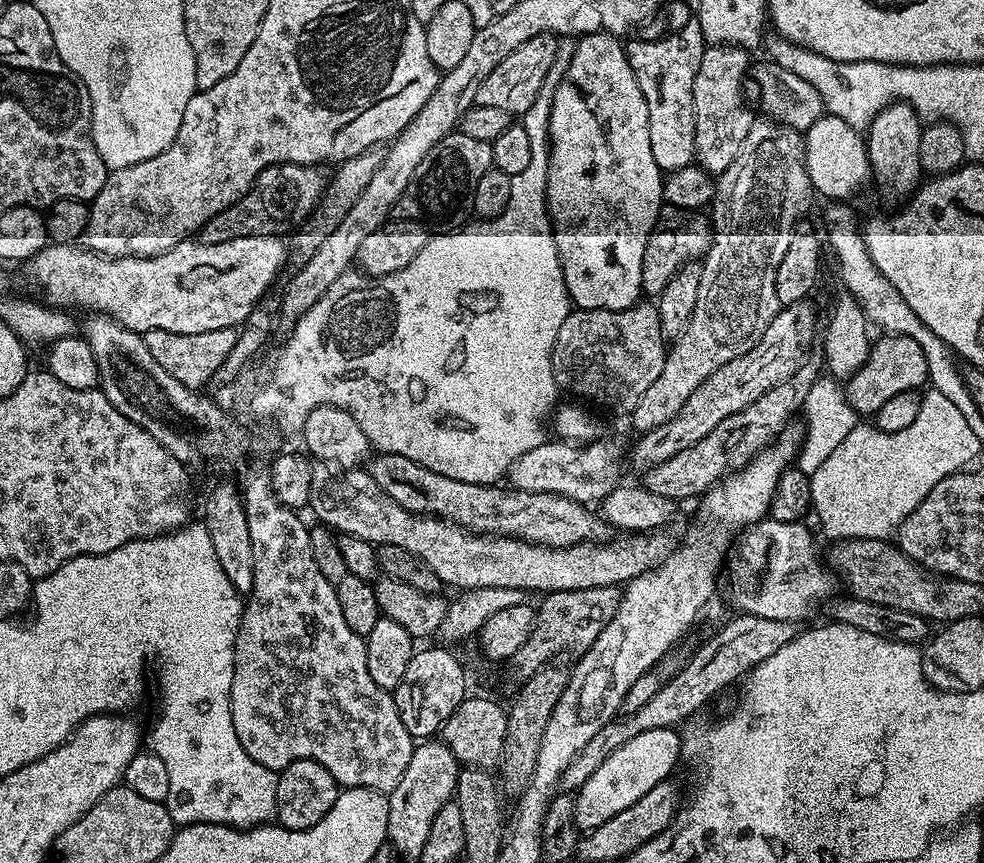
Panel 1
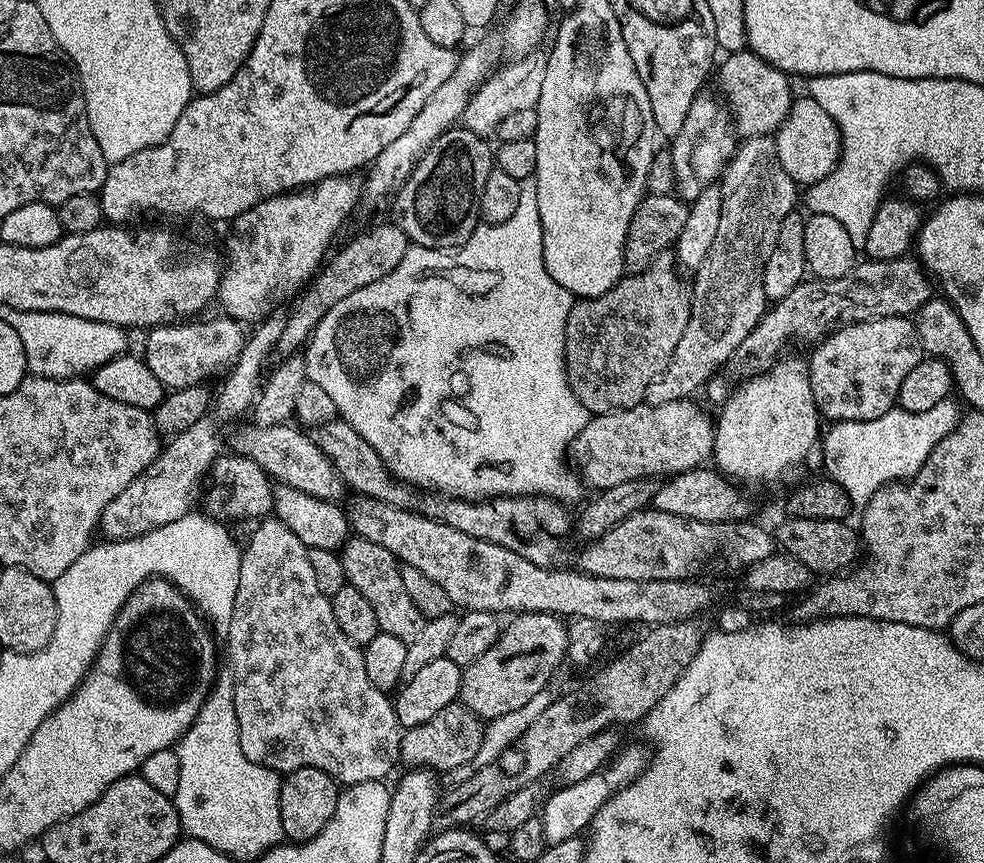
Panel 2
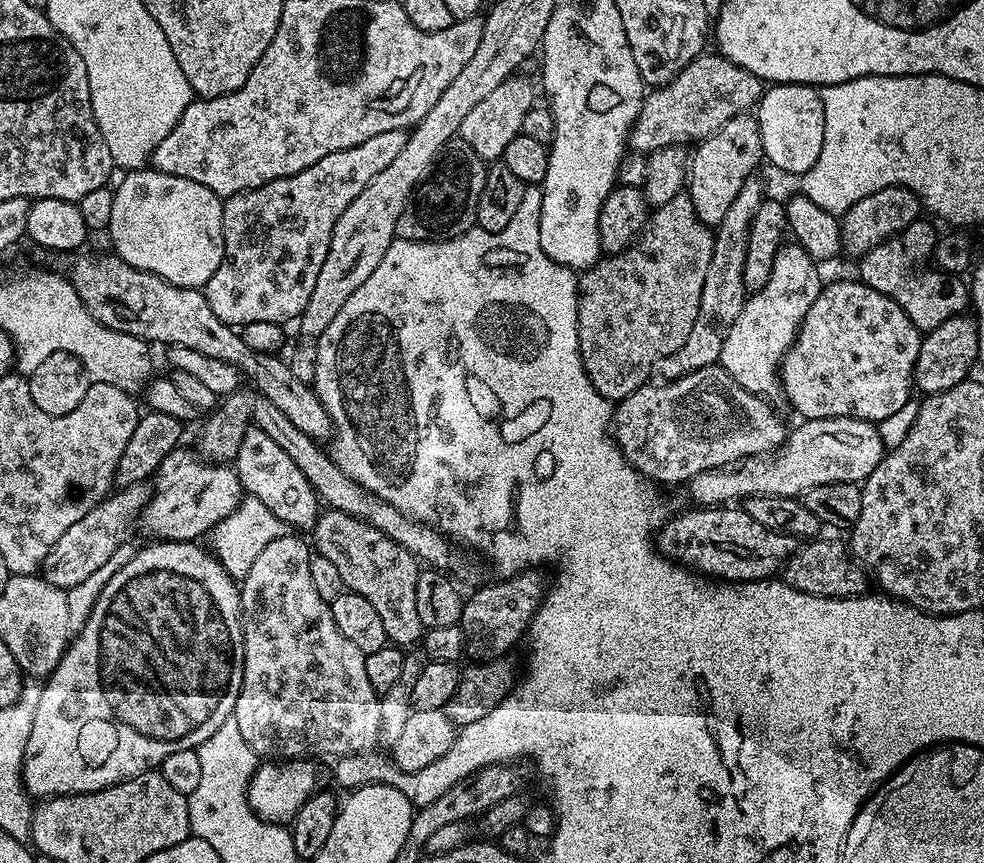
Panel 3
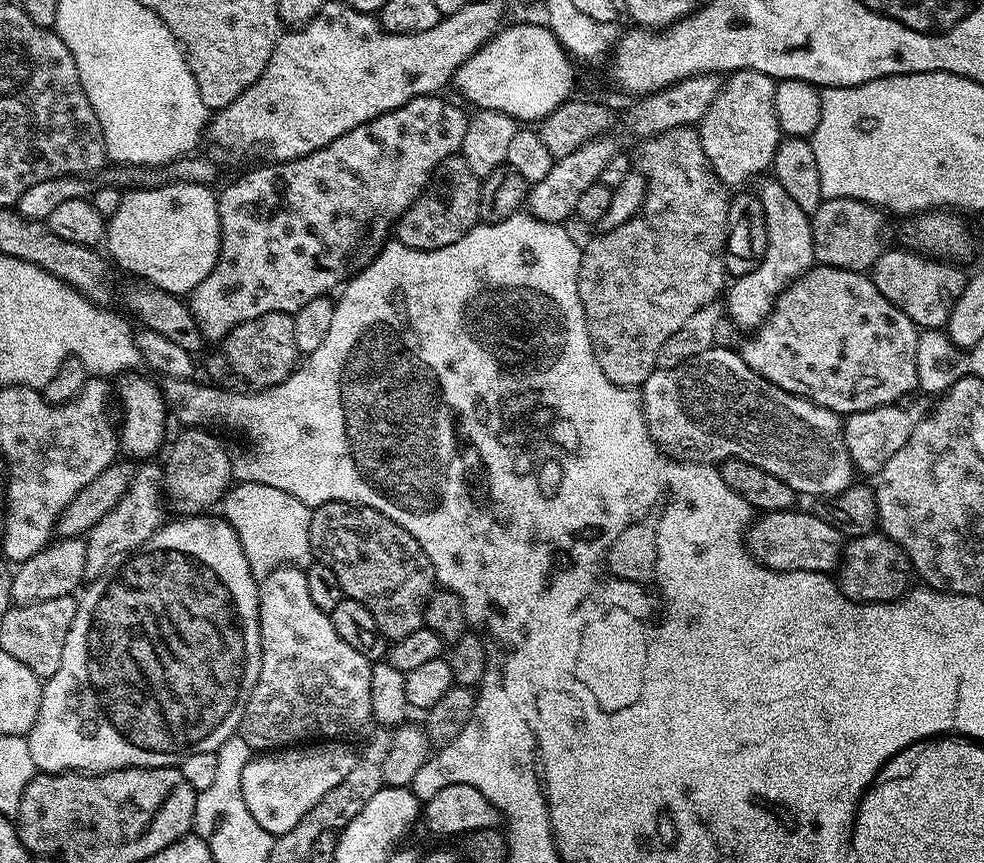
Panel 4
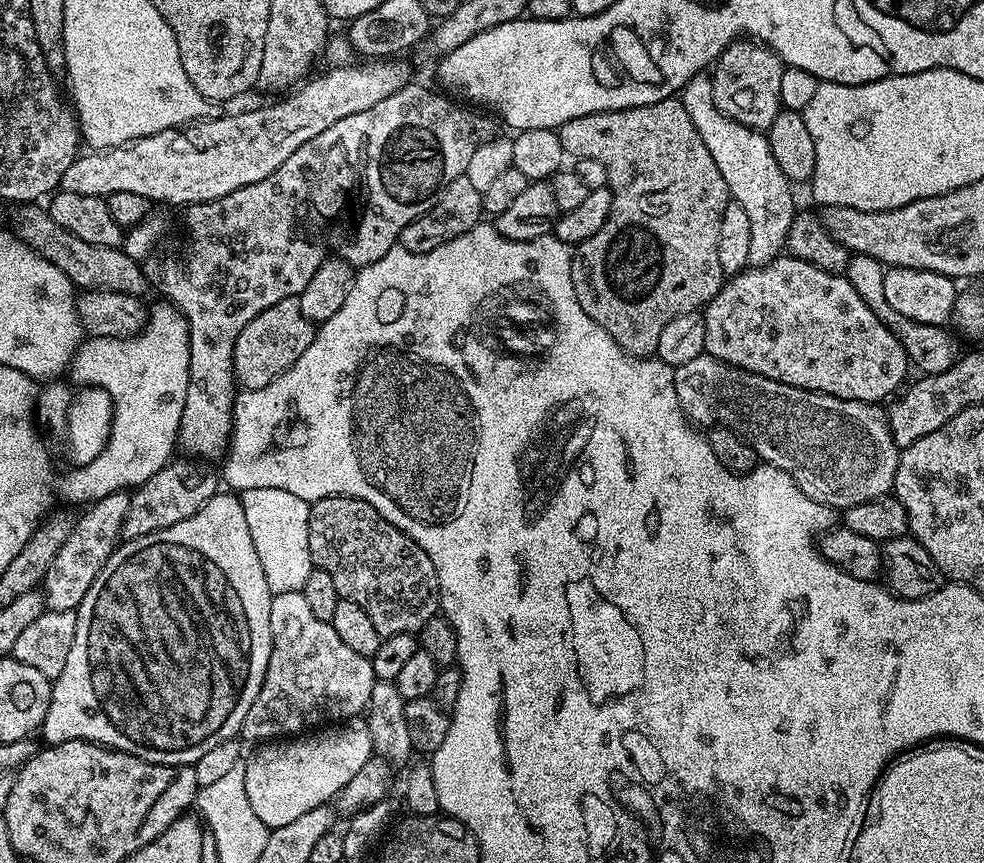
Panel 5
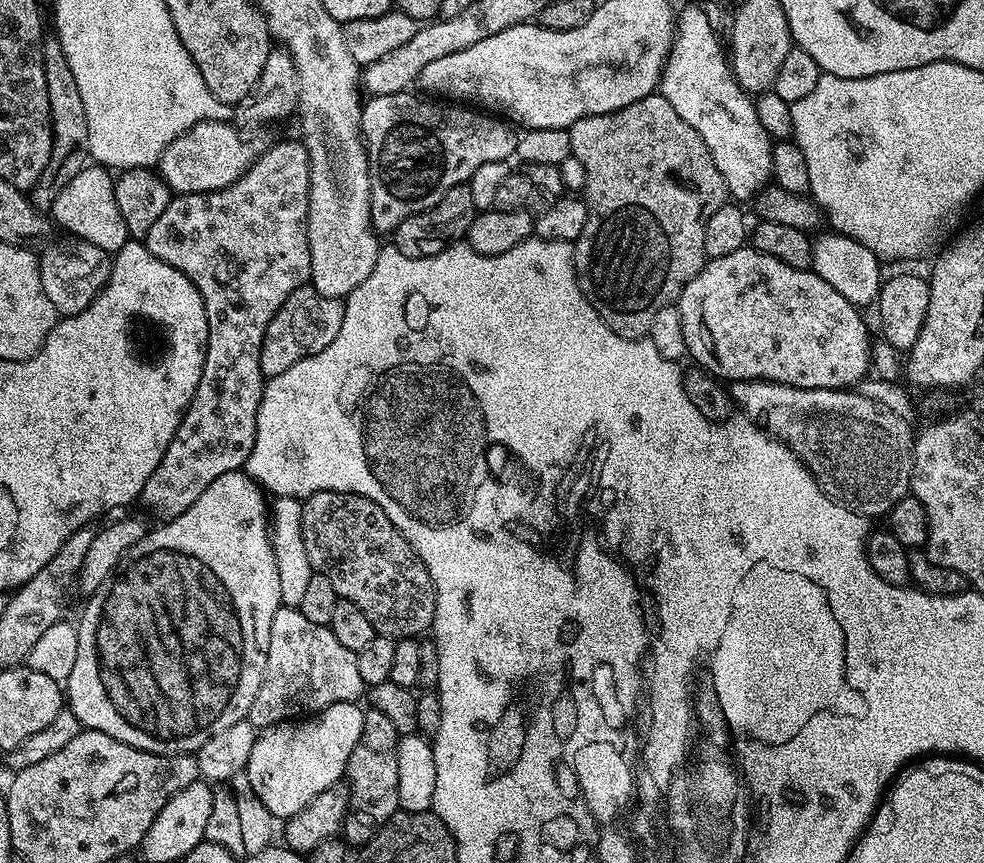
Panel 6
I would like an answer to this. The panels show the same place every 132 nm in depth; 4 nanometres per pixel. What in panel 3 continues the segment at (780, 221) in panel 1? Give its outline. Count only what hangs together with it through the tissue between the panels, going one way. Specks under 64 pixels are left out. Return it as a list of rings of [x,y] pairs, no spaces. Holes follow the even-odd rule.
[[[753,178],[744,183],[738,198],[734,198],[730,210],[726,210],[726,218],[722,218],[722,222],[715,225],[714,254],[710,254],[710,270],[706,270],[706,286],[702,286],[698,318],[694,318],[694,327],[690,329],[686,342],[682,342],[682,346],[678,346],[674,354],[663,356],[657,362],[654,372],[661,381],[677,380],[694,370],[702,370],[706,366],[716,364],[722,354],[722,342],[726,342],[726,334],[730,334],[730,326],[734,326],[734,318],[742,314],[742,306],[746,299],[742,266],[746,262],[750,222],[758,210],[760,201],[766,196],[758,180]]]

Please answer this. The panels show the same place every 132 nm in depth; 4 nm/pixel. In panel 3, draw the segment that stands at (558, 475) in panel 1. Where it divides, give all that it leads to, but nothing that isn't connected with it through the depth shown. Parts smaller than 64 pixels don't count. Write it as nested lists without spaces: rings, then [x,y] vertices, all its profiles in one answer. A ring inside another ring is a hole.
[[[711,364],[677,380],[646,383],[619,401],[614,408],[614,439],[633,468],[649,480],[660,486],[683,485],[703,472],[739,464],[747,456],[775,453],[786,439],[786,428],[783,418],[768,404],[765,397],[738,386],[724,368]]]

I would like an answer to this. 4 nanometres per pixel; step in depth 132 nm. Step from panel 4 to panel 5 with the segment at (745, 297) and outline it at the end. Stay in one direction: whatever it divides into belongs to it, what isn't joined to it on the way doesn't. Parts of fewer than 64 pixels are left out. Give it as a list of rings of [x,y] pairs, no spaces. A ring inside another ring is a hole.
[[[707,75],[694,77],[682,90],[682,99],[690,122],[694,122],[698,134],[702,134],[702,142],[706,142],[706,150],[710,150],[710,158],[718,162],[718,170],[726,178],[729,197],[746,210],[750,221],[749,265],[757,268],[769,264],[785,251],[786,234],[790,234],[790,222],[794,222],[798,205],[792,197],[793,185],[778,166],[767,135],[726,118],[714,106],[712,81]]]

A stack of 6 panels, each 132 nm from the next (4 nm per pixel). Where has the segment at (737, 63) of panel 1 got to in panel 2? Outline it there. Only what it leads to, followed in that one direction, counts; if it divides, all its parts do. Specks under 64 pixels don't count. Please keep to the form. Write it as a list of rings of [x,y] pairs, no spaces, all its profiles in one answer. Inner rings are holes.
[[[701,94],[694,98],[690,114],[686,114],[686,122],[682,122],[682,130],[678,130],[678,134],[670,140],[676,179],[675,195],[685,202],[696,200],[702,190],[713,187],[721,179],[728,161],[732,159],[738,147],[732,113],[715,95],[713,96]]]

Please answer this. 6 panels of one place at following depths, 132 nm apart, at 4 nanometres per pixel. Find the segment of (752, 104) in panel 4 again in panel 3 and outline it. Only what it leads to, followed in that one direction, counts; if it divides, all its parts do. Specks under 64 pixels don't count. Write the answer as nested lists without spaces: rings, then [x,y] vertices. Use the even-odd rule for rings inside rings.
[[[745,114],[726,122],[722,130],[699,141],[690,156],[690,179],[686,192],[703,224],[715,226],[726,218],[726,210],[742,190],[747,180],[753,179],[755,170],[764,160],[762,134],[755,115]]]

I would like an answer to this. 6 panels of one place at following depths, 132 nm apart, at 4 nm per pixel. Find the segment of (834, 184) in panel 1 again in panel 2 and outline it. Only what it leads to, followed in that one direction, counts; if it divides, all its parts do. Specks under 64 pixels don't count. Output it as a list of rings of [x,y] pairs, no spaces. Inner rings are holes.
[[[801,96],[801,100],[800,97],[793,99],[790,114],[774,134],[774,139],[782,170],[786,170],[786,174],[790,174],[797,185],[807,186],[826,178],[826,174],[834,170],[840,157],[840,128],[834,118],[826,114],[826,110],[822,110],[822,106],[818,106],[818,102],[814,102],[811,96]]]

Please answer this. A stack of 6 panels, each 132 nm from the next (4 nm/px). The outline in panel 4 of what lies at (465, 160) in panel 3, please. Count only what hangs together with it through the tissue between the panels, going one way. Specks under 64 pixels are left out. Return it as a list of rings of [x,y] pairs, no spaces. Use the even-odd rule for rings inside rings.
[[[447,156],[434,170],[422,194],[418,194],[416,201],[395,221],[395,239],[419,252],[454,246],[458,238],[469,235],[481,223],[480,181],[481,177],[476,176],[470,166],[466,166],[464,156]]]

